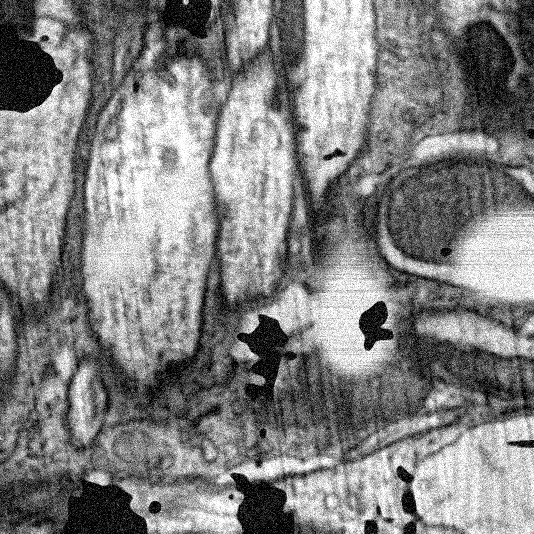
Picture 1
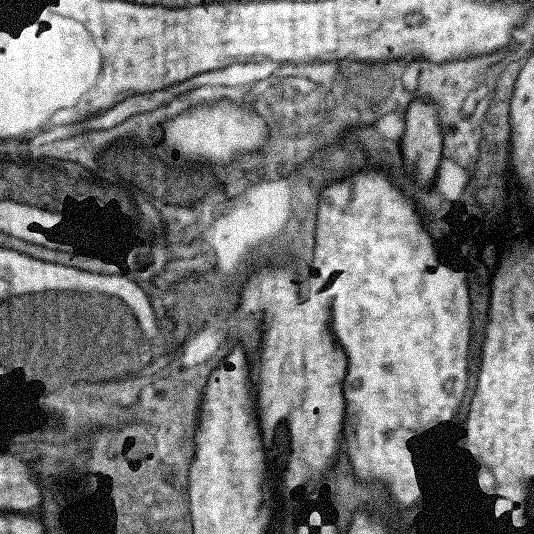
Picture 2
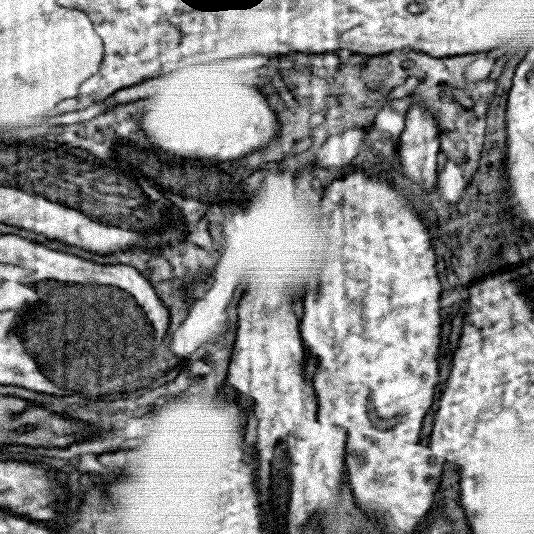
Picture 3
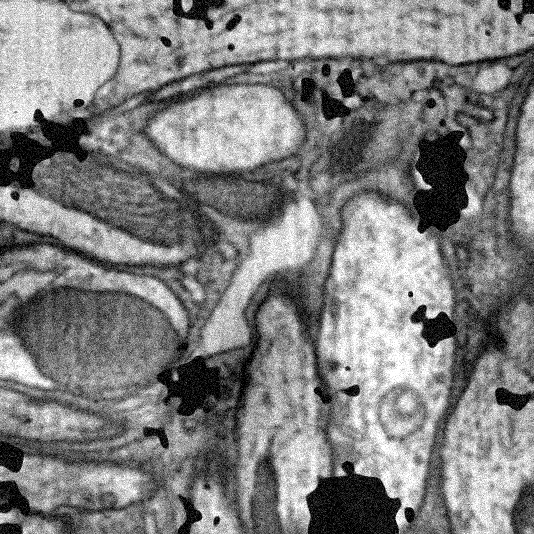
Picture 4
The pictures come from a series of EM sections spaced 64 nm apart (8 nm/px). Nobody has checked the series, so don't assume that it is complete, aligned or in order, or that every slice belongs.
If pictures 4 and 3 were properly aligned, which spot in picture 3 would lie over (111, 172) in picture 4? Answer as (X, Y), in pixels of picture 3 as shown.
(96, 167)

